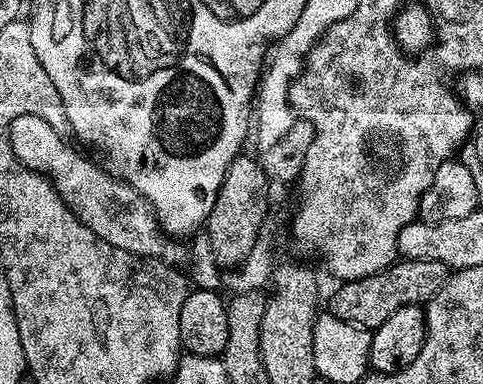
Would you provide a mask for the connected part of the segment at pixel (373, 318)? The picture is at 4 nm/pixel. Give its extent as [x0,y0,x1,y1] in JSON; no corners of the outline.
[327,259,450,329]

